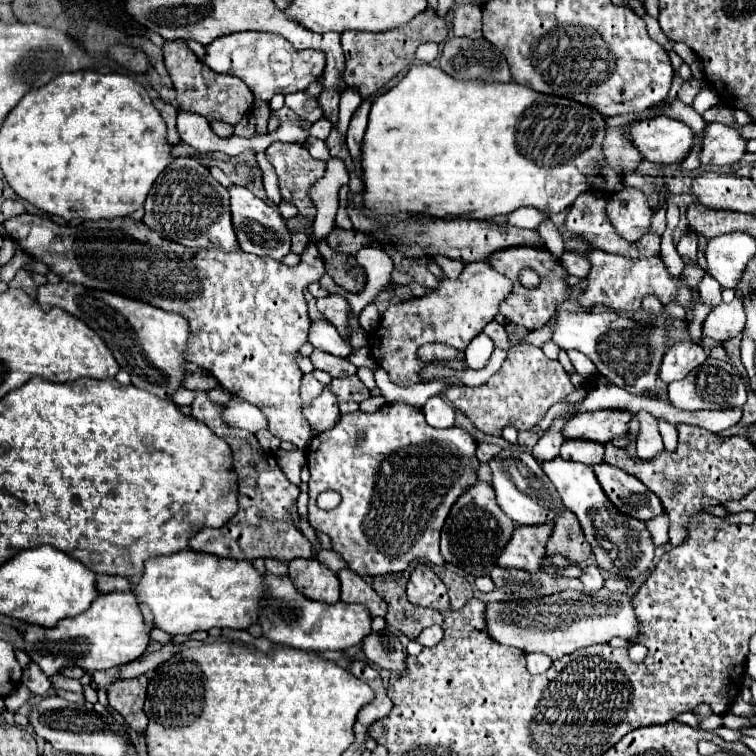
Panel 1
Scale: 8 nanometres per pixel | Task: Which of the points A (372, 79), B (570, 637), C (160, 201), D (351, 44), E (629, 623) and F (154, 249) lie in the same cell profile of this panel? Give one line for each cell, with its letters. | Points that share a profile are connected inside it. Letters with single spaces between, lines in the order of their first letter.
A D
B E
C
F

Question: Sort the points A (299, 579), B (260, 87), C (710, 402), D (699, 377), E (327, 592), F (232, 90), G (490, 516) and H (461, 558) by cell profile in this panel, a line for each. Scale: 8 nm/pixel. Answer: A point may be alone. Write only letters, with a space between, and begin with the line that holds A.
A E
B
C D
F
G H

